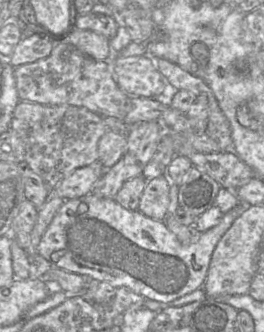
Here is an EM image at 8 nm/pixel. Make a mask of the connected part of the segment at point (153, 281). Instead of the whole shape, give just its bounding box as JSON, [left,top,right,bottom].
[37,192,248,302]

